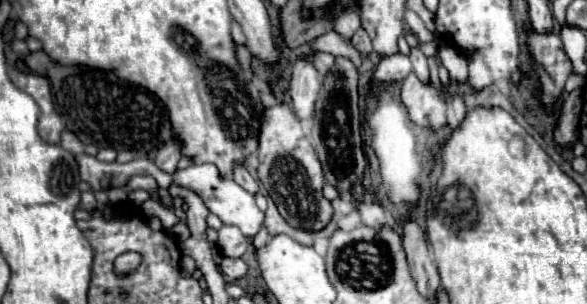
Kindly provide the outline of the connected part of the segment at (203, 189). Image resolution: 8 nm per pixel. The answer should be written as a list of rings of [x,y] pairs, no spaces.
[[[192,164],[184,170],[176,170],[174,184],[182,184],[184,188],[194,188],[198,196],[202,196],[204,204],[212,214],[216,214],[224,224],[234,224],[242,230],[244,236],[256,236],[264,224],[264,212],[256,206],[254,196],[248,194],[242,186],[238,186],[232,178],[222,178],[214,164]]]

